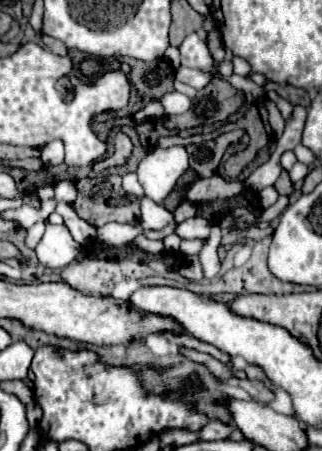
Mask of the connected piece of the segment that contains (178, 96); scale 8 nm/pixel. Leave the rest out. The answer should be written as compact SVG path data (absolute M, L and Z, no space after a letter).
M169 92L169 94L163 94L161 96L161 106L165 110L165 116L177 116L177 114L183 114L187 112L187 108L191 106L191 100L181 94L181 92Z

